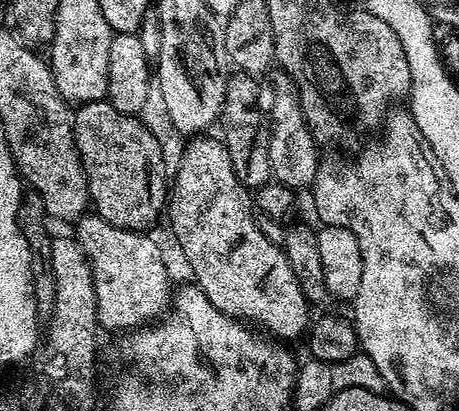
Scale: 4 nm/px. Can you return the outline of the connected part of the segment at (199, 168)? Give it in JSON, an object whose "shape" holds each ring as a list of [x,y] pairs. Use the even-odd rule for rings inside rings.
{"shape":[[[194,137],[187,142],[190,144],[183,149],[178,159],[178,184],[175,187],[173,184],[172,198],[168,203],[170,227],[194,274],[193,282],[204,293],[204,297],[208,297],[208,301],[220,309],[220,313],[253,325],[278,341],[298,339],[301,335],[303,338],[312,322],[312,308],[292,274],[292,265],[288,265],[288,257],[282,252],[281,246],[268,241],[268,237],[264,237],[258,228],[258,219],[252,210],[251,192],[236,177],[236,169],[232,169],[225,142],[218,137],[206,138],[210,137]]]}

